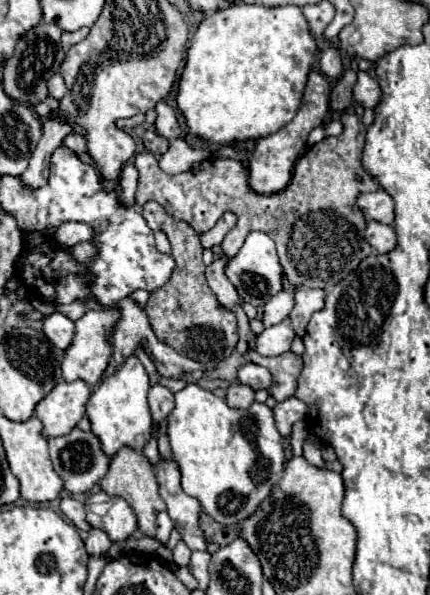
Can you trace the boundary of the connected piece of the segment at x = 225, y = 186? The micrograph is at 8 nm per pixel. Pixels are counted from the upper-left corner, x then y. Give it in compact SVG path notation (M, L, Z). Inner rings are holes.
M355 112L341 114L341 122L345 126L343 134L327 136L309 148L297 160L289 186L269 196L249 188L247 170L237 160L211 158L187 172L165 174L157 164L157 156L143 150L135 156L135 168L139 170L135 202L159 202L173 218L189 222L197 234L215 226L231 210L237 214L237 226L233 226L221 244L227 258L239 252L249 232L261 230L275 240L283 274L293 286L331 290L371 254L371 246L363 238L367 222L355 206L355 198L361 192L375 192L379 188L361 164L367 126Z

